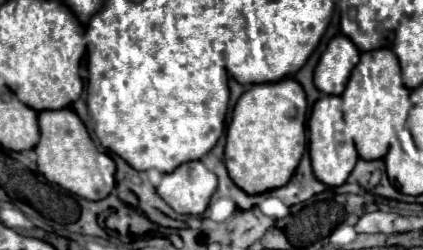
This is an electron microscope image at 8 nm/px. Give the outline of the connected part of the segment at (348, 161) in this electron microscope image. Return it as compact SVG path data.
M322 96L313 105L310 120L308 120L308 140L310 140L310 159L314 176L324 182L326 186L342 186L352 172L354 164L358 162L358 152L354 148L354 142L346 142L344 132L338 128L338 122L342 122L342 108L340 108L340 96Z

